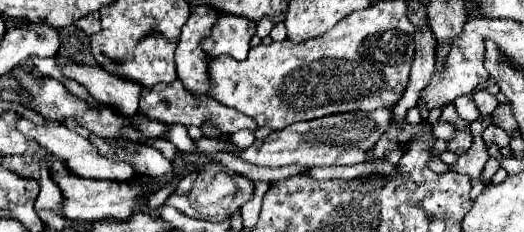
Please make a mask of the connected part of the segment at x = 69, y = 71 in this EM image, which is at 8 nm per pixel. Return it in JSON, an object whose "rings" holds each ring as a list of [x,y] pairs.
{"rings":[[[56,56],[58,64],[66,78],[80,82],[86,86],[86,90],[100,102],[114,106],[124,116],[136,116],[138,114],[138,100],[142,86],[136,82],[118,78],[102,70],[100,66],[86,66],[78,62],[66,62],[62,56]]]}

